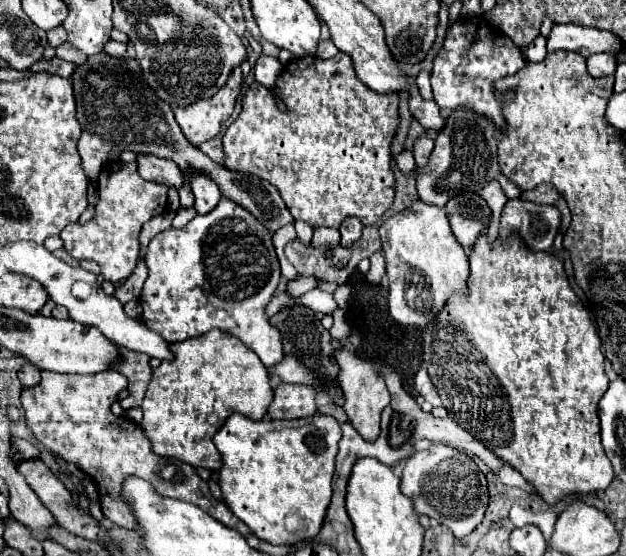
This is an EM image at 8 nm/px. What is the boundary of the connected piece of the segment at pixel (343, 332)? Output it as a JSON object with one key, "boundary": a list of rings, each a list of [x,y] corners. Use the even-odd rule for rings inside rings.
{"boundary":[[[337,309],[335,313],[333,313],[333,327],[331,327],[331,335],[335,337],[335,339],[339,339],[339,341],[345,341],[345,339],[349,339],[351,335],[353,335],[353,329],[349,329],[349,325],[347,325],[347,321],[345,321],[345,311],[343,309]]]}

